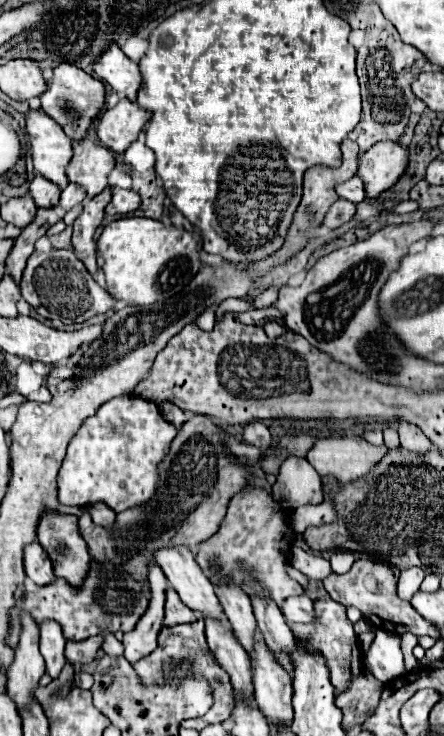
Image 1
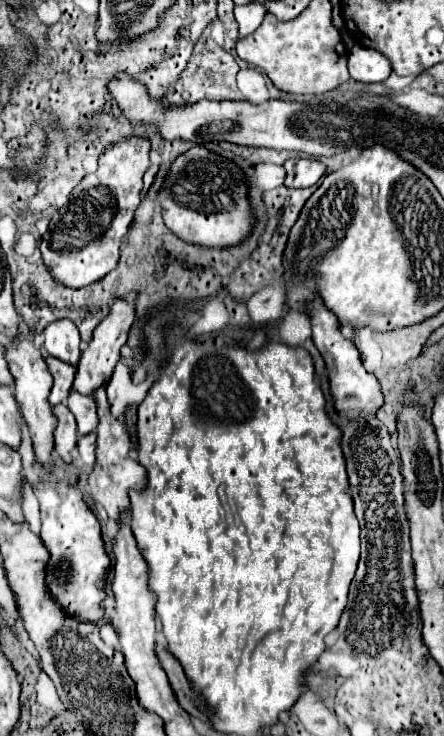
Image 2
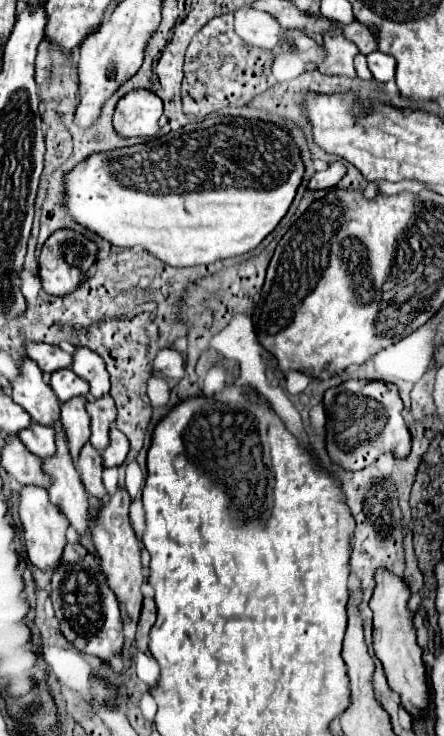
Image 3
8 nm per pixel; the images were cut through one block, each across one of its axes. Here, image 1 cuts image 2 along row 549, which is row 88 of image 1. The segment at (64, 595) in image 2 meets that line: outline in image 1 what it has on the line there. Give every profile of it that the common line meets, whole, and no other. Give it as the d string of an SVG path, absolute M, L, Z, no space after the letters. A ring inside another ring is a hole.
M60 64L54 68L54 76L48 80L48 88L40 96L40 100L42 100L42 110L50 118L54 118L60 126L70 126L74 130L74 134L68 134L72 140L80 140L86 136L86 128L104 108L104 84L72 64Z

